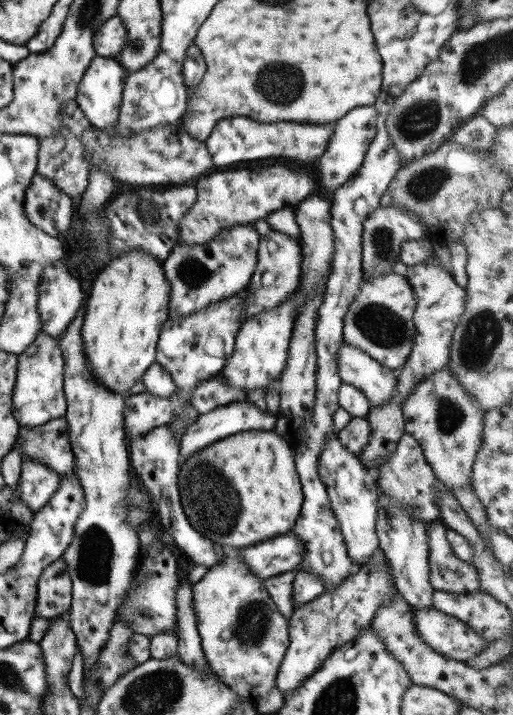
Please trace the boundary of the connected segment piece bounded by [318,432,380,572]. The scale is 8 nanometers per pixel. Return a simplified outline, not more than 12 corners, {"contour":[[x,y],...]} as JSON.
{"contour":[[330,436],[318,475],[353,572],[379,548],[374,473]]}

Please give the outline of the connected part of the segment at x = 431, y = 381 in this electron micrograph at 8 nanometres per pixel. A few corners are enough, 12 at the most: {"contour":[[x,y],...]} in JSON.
{"contour":[[448,366],[406,395],[405,432],[449,490],[468,485],[485,410]]}

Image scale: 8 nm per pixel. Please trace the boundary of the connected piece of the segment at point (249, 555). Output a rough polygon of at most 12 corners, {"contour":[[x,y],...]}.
{"contour":[[286,533],[242,550],[248,569],[264,580],[297,570],[300,537]]}

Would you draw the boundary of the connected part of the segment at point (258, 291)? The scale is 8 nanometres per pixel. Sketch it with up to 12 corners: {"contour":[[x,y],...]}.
{"contour":[[270,228],[259,238],[246,322],[296,293],[300,240]]}

